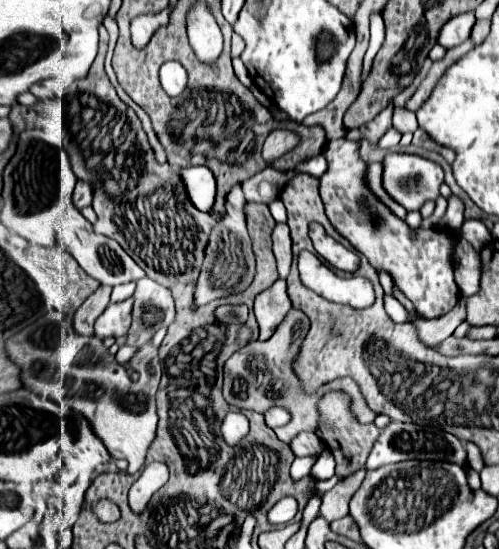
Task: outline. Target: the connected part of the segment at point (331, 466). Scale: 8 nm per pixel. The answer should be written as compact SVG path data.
M321 453L317 463L313 465L313 475L317 479L331 479L335 475L336 462L331 453Z

